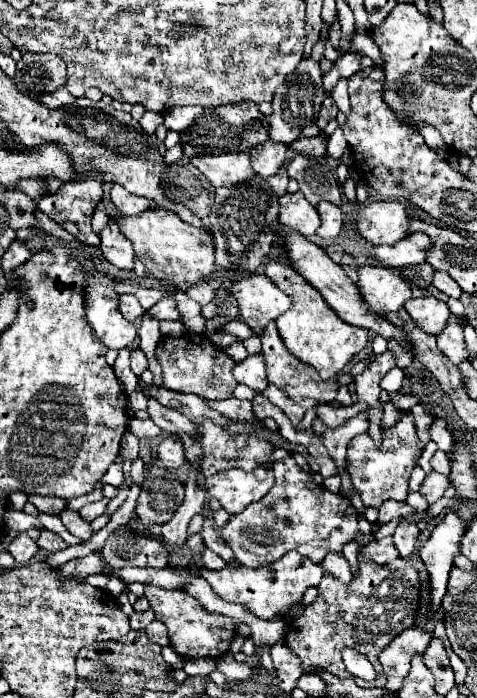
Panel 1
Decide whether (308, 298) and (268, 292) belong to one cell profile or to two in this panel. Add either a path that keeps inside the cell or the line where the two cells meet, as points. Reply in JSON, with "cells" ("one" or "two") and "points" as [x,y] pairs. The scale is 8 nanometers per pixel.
{"cells":"two","points":[[262,271],[271,282],[274,282],[289,296],[292,302],[289,311],[281,314],[275,321]]}

